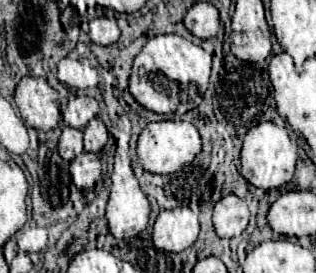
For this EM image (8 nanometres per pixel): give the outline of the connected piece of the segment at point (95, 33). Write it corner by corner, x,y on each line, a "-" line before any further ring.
99,17
89,23
89,37
97,45
113,45
119,41
119,27
115,19

